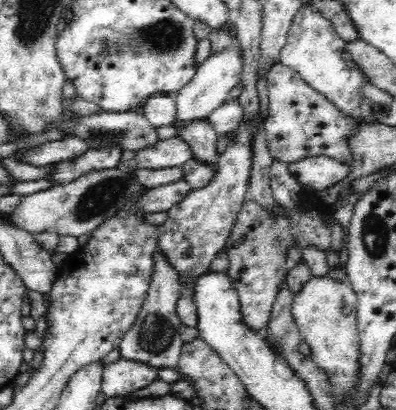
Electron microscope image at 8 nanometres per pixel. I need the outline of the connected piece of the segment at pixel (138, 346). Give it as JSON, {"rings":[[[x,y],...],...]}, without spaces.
{"rings":[[[157,251],[154,259],[154,274],[142,309],[131,330],[117,346],[119,347],[119,358],[145,363],[156,369],[175,368],[178,366],[179,354],[184,345],[178,331],[182,324],[175,314],[177,300],[181,295],[179,294],[179,279],[175,275],[175,269],[171,267],[171,263],[163,257],[163,253]]]}

